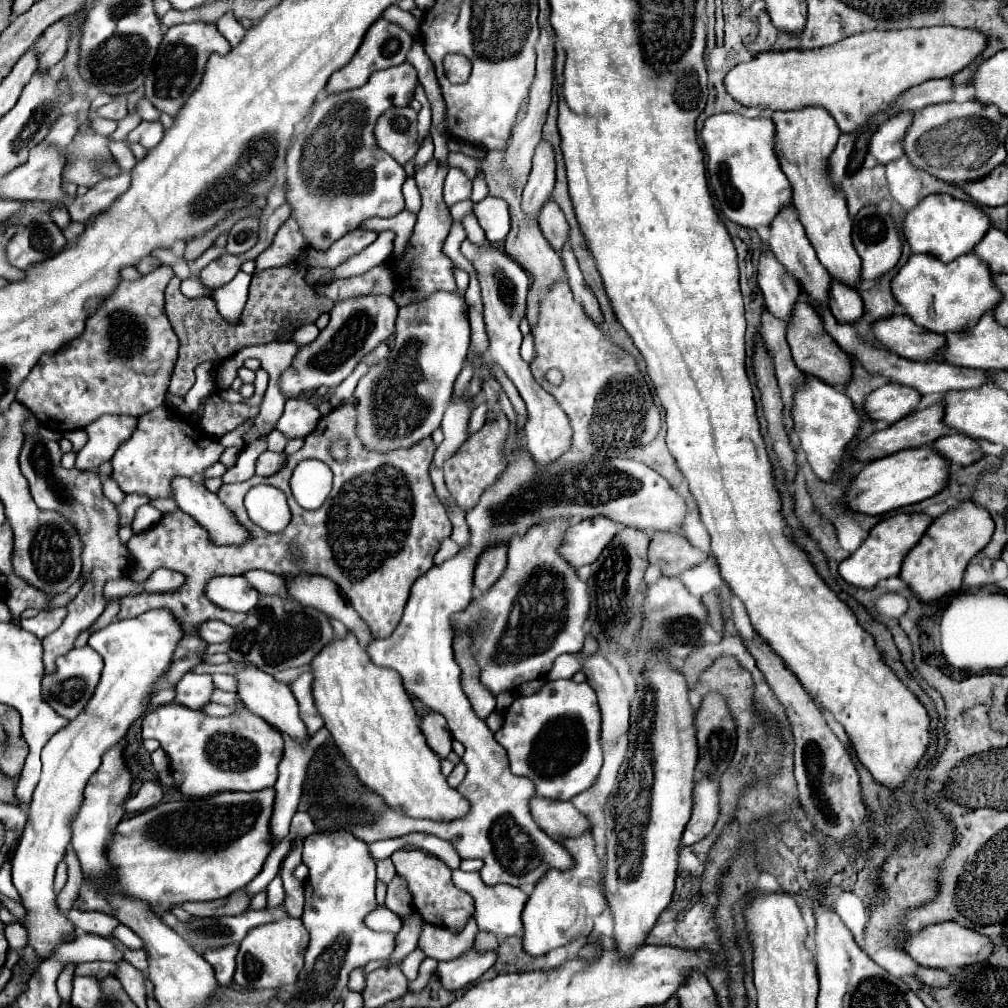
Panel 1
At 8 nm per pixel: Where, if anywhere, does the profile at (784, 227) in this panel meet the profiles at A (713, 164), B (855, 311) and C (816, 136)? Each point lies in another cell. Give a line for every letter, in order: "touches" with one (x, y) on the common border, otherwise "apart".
A: touches (778, 215)
B: touches (829, 295)
C: touches (810, 243)

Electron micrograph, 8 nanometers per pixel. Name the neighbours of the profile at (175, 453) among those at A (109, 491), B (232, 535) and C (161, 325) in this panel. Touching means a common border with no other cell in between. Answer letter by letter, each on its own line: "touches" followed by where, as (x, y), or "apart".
A: touches (120, 488)
B: touches (183, 477)
C: touches (151, 410)

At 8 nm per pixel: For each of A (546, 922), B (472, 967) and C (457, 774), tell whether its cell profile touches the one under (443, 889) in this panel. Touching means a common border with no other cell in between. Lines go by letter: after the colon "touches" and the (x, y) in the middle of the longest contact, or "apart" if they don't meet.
A: apart
B: apart
C: apart

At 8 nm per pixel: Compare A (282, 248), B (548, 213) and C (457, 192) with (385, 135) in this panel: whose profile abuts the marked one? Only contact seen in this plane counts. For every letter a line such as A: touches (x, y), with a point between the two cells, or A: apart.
A: apart
B: apart
C: apart

